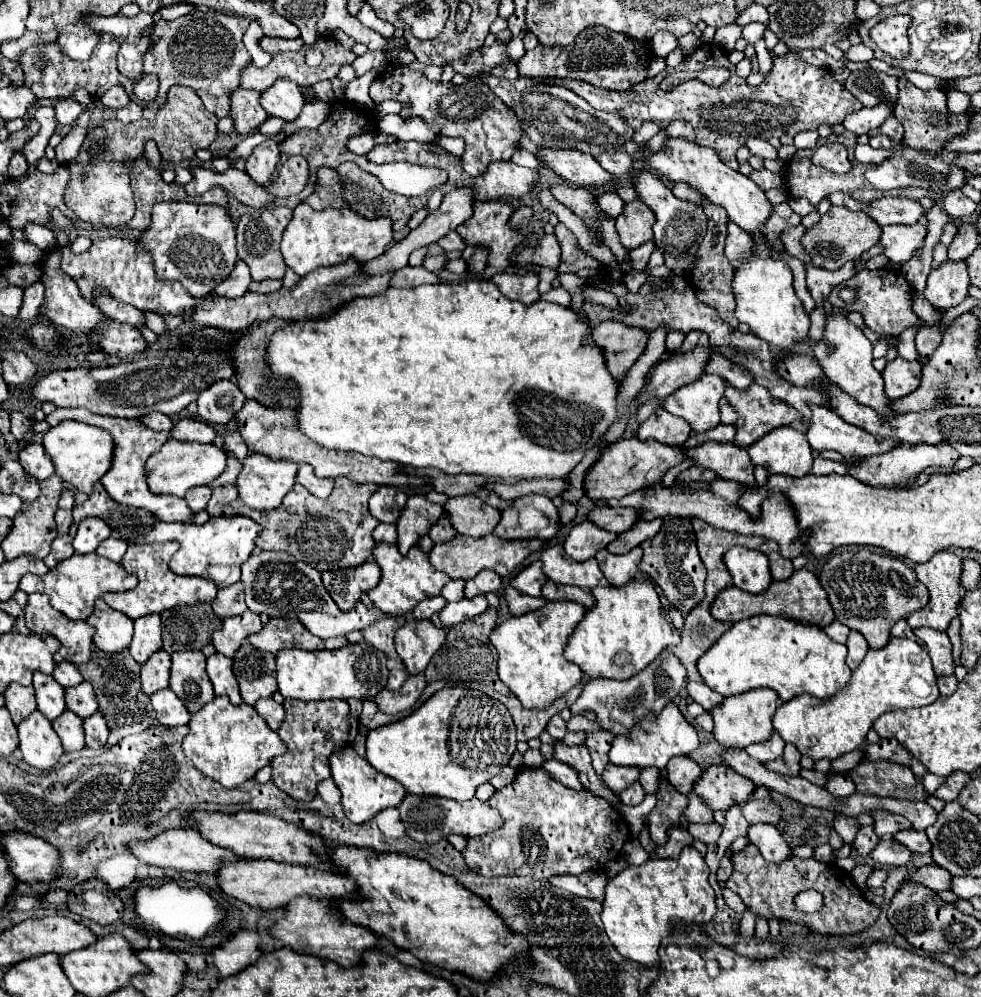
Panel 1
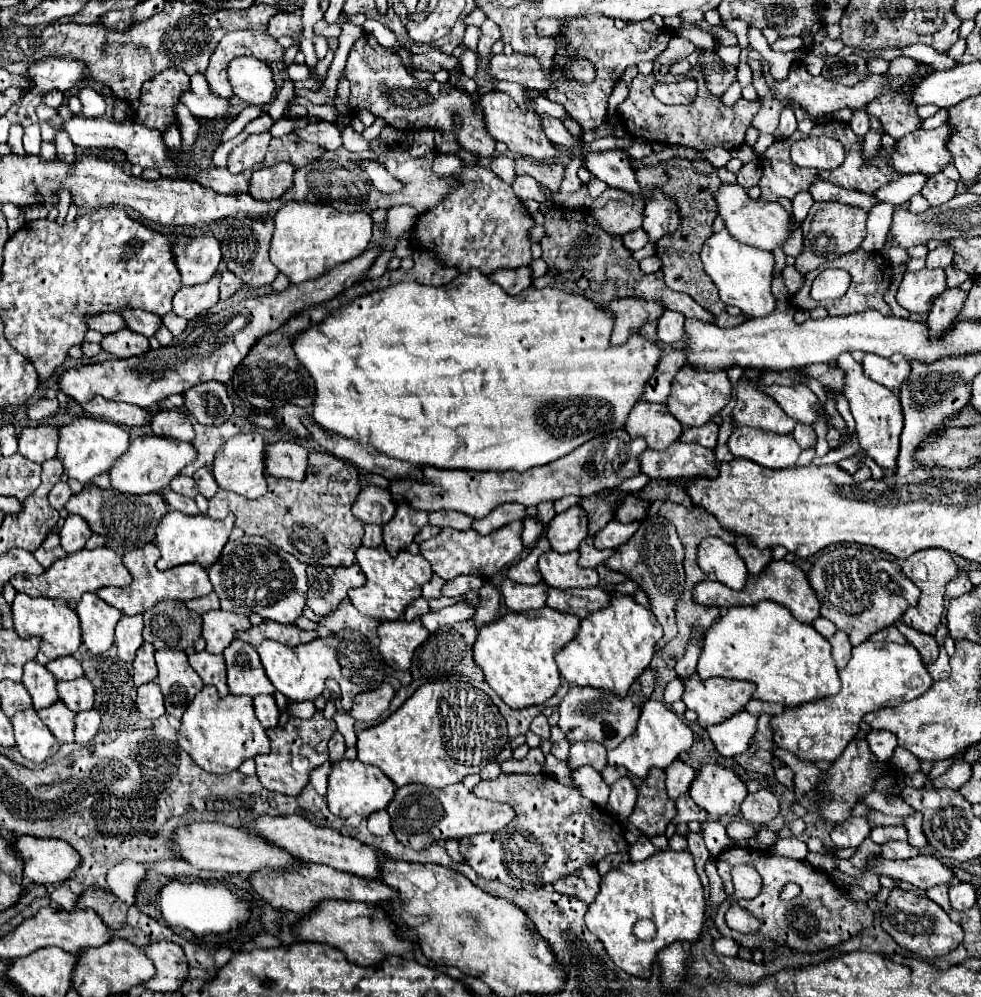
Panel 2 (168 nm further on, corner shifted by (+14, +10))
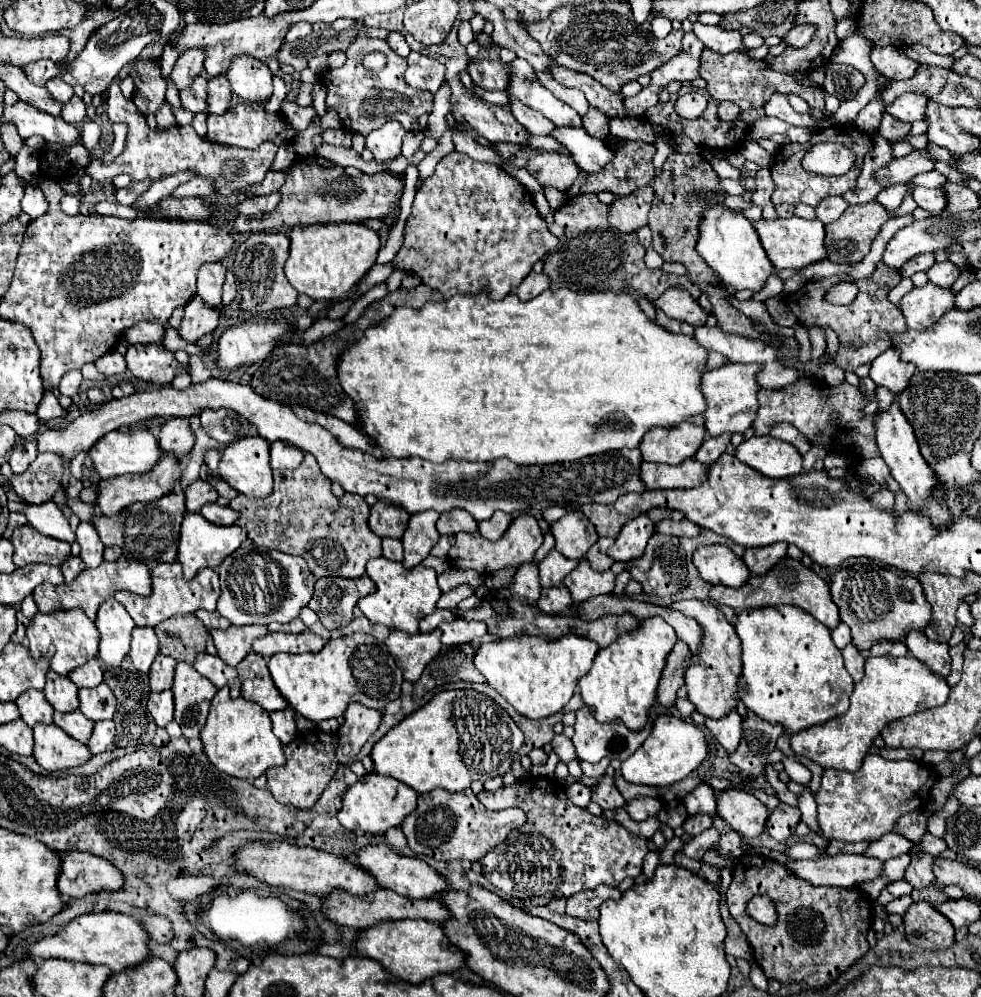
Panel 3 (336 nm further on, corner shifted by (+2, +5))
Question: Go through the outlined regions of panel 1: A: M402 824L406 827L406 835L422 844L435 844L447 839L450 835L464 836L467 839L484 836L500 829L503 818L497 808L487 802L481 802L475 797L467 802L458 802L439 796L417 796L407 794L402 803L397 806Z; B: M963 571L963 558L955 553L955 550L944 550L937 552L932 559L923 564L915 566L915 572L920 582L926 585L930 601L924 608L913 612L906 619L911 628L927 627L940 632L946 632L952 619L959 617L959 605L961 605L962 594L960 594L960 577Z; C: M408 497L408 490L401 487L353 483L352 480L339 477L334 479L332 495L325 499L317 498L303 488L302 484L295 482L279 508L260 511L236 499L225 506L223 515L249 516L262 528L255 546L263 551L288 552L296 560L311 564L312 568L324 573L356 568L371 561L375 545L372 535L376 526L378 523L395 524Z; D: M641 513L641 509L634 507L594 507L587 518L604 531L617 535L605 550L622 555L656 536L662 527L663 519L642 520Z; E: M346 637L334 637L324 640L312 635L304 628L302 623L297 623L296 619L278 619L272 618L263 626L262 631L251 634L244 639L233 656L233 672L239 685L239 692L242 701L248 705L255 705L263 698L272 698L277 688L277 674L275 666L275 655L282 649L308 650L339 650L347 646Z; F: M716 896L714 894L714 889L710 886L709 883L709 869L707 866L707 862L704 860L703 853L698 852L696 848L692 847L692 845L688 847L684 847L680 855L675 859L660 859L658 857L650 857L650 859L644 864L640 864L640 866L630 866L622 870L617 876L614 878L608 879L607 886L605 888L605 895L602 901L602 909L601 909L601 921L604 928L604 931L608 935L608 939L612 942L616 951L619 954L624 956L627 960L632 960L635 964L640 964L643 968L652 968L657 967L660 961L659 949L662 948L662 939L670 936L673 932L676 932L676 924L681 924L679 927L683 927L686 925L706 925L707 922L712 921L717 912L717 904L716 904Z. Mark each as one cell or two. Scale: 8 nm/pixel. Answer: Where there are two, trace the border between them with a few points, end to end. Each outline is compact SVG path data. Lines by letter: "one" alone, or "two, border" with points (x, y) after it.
A: one
B: one
C: two, border (378, 486), (368, 499), (368, 511), (378, 522)
D: two, border (641, 519), (629, 528), (617, 535)
E: two, border (247, 639), (256, 648), (270, 651), (274, 655)
F: one

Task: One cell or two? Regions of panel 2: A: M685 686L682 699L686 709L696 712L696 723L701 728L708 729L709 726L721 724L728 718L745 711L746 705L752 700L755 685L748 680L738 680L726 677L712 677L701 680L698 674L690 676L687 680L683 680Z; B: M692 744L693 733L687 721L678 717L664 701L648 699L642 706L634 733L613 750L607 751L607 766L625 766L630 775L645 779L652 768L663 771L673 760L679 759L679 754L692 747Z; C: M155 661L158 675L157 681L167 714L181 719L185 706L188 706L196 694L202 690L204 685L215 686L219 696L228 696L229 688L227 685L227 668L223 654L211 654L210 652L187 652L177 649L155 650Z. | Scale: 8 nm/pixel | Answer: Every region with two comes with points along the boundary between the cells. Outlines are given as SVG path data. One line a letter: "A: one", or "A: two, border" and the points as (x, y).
A: one
B: one
C: two, border (188, 652), (186, 654), (187, 662), (204, 684)

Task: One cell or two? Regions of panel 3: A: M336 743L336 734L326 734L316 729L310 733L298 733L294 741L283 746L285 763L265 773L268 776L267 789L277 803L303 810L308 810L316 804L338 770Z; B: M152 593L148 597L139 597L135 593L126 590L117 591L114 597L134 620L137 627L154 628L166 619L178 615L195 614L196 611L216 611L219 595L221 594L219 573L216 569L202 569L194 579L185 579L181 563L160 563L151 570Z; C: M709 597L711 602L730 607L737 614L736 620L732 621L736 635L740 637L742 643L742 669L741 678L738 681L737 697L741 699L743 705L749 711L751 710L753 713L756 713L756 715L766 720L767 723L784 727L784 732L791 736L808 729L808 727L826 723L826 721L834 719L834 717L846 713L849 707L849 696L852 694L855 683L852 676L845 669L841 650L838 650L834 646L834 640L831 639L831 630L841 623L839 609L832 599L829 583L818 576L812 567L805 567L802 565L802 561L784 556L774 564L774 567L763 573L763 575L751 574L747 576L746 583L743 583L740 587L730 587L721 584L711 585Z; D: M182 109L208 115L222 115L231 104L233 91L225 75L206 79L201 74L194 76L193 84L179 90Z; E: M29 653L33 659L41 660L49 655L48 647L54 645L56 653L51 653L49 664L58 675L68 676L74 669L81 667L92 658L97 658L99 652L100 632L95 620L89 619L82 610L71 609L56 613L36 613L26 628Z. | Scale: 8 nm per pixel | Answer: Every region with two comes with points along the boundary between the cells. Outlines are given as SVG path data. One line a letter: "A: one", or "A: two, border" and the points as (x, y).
A: one
B: one
C: two, border (737, 614), (745, 608), (792, 604), (809, 612), (830, 630)
D: two, border (207, 79), (205, 102), (208, 112)
E: one

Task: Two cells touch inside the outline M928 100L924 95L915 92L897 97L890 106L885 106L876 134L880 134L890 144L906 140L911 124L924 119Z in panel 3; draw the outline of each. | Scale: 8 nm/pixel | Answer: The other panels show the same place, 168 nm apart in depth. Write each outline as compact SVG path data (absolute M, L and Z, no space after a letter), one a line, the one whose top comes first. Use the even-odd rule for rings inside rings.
M906 93L897 97L890 106L885 106L885 113L892 115L895 119L907 123L921 121L924 119L928 98L918 93Z
M883 113L881 123L879 123L876 134L887 139L890 144L906 140L911 130L911 124L895 119L890 114Z

